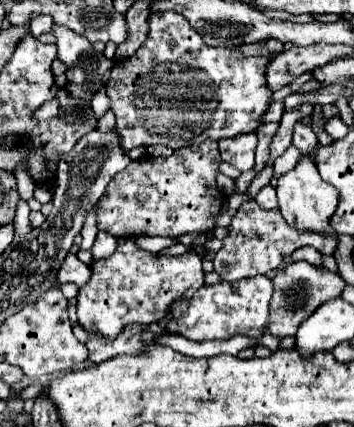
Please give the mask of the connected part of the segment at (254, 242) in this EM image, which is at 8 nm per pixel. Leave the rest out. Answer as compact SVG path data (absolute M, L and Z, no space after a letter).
M254 200L242 204L232 218L232 232L228 238L224 238L224 246L216 252L214 256L214 272L220 276L220 280L234 282L258 274L272 274L278 270L280 264L284 264L296 248L302 246L314 246L322 254L332 254L336 248L336 238L334 236L320 236L320 234L310 234L310 232L300 232L294 230L286 224L282 218L280 210L264 210L260 208Z

